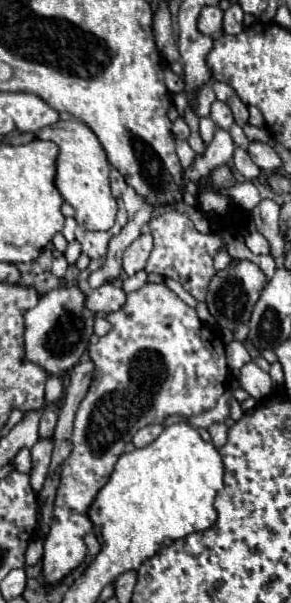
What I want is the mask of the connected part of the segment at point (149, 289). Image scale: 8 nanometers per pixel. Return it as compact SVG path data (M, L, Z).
M147 282L139 290L127 294L127 302L121 310L107 316L113 330L99 338L95 346L89 346L89 356L95 362L93 384L83 398L73 426L73 450L61 466L61 484L57 490L55 510L51 530L45 538L43 552L43 582L47 586L57 586L69 572L73 572L87 554L83 542L85 534L93 532L93 522L87 510L95 500L97 492L107 484L117 458L123 454L125 444L131 436L149 424L161 424L167 416L197 416L215 406L217 398L225 392L229 382L229 370L225 353L225 343L217 342L216 335L210 334L208 327L197 318L197 312L187 306L173 290L165 284Z

